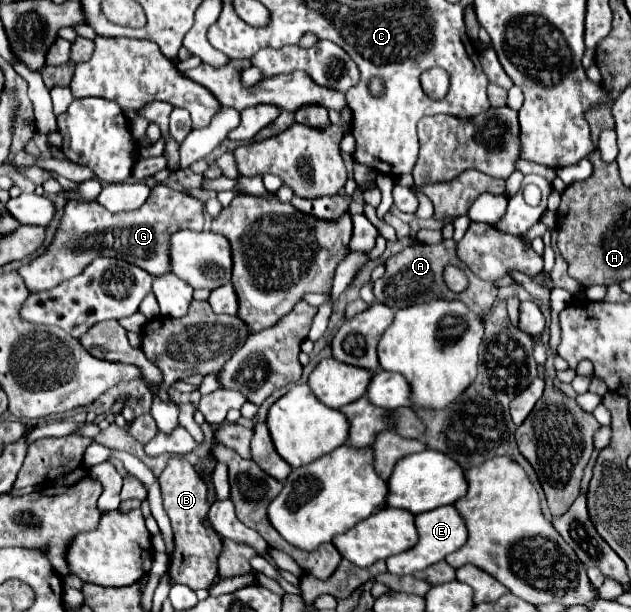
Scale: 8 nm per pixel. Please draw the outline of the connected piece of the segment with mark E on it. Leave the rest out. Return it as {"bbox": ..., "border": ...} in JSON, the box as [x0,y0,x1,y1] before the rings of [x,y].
{"bbox":[387,506,467,576],"border":[[[443,506],[437,510],[429,510],[429,514],[417,514],[415,516],[415,526],[419,532],[419,540],[417,546],[387,558],[387,570],[395,576],[403,576],[403,574],[413,574],[417,570],[425,570],[427,566],[443,560],[447,554],[459,550],[465,540],[467,540],[467,528],[463,518],[457,514],[457,510],[453,506]]]}

